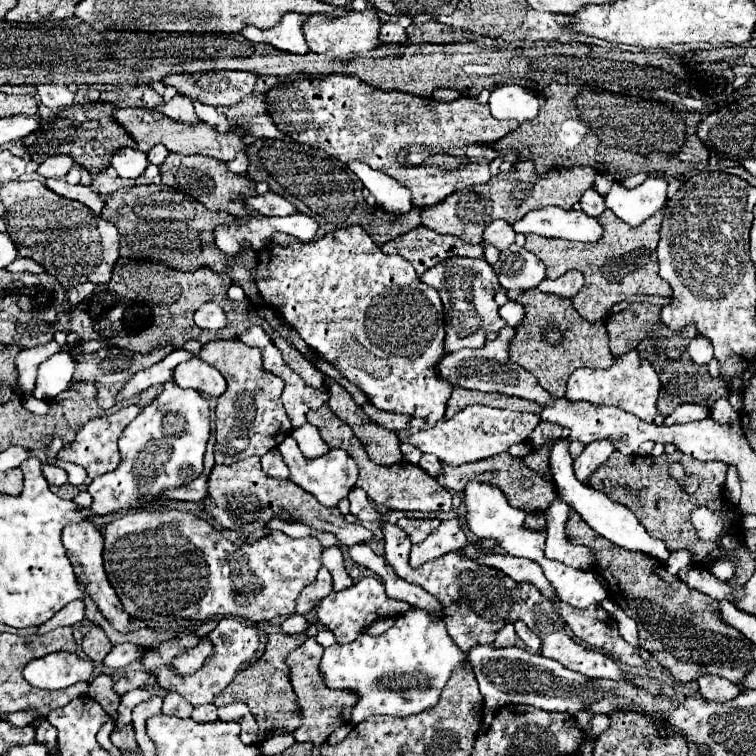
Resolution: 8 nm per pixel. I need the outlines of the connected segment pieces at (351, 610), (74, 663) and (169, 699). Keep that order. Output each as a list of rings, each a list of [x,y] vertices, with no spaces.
[[[373,576],[359,580],[357,584],[353,584],[353,586],[347,588],[347,590],[331,592],[331,594],[329,594],[327,598],[323,598],[323,600],[317,604],[317,608],[315,608],[315,612],[317,612],[317,616],[319,616],[319,622],[321,622],[327,630],[331,630],[331,632],[335,634],[335,640],[337,640],[339,644],[353,642],[353,640],[359,636],[361,628],[365,628],[365,624],[371,624],[373,620],[377,620],[377,616],[387,616],[387,614],[389,614],[389,616],[401,616],[401,614],[407,612],[407,610],[409,610],[409,604],[405,604],[405,602],[401,602],[401,600],[389,598],[389,596],[385,594],[383,584],[381,584],[377,578],[373,578]]]
[[[55,652],[31,660],[23,668],[25,680],[43,690],[59,690],[77,682],[89,682],[93,664],[71,652]]]
[[[167,694],[163,698],[163,708],[161,708],[163,714],[167,716],[179,716],[179,718],[189,718],[191,712],[193,712],[193,706],[183,698],[183,696],[177,696],[177,694]]]

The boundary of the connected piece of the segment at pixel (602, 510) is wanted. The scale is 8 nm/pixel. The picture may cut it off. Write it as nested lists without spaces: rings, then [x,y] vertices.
[[[563,428],[561,442],[553,444],[551,448],[551,456],[549,456],[549,466],[553,470],[553,478],[555,478],[555,486],[557,486],[557,492],[559,496],[581,516],[585,524],[589,524],[599,536],[611,540],[613,544],[621,546],[621,548],[627,548],[627,550],[641,551],[660,562],[666,562],[670,556],[670,552],[667,549],[665,543],[662,540],[655,540],[647,534],[647,530],[639,524],[639,520],[633,516],[633,512],[629,512],[629,508],[609,500],[607,495],[603,492],[593,490],[593,488],[587,488],[587,486],[581,486],[581,482],[575,480],[573,476],[573,458],[569,458],[569,442],[567,437],[571,431],[569,428]]]

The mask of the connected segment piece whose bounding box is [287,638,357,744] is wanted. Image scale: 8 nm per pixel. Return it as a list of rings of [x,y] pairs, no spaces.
[[[307,638],[289,658],[287,658],[287,666],[291,670],[291,682],[293,682],[293,692],[297,696],[297,708],[301,712],[301,726],[297,730],[293,730],[293,738],[297,742],[307,742],[311,740],[313,744],[323,744],[325,738],[337,730],[343,724],[349,724],[351,718],[351,710],[353,710],[353,700],[357,700],[357,696],[353,696],[353,692],[345,692],[345,690],[329,690],[321,684],[321,674],[317,672],[317,664],[321,660],[323,654],[323,646],[317,644],[315,638]]]

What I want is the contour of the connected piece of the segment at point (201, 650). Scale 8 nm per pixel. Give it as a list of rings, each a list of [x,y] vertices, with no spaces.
[[[203,640],[197,648],[185,650],[181,656],[177,656],[173,666],[175,666],[177,674],[193,674],[193,672],[197,672],[197,668],[201,668],[205,658],[211,656],[211,652],[213,652],[213,646],[207,640]]]

